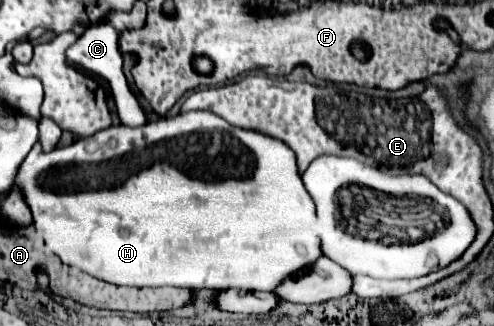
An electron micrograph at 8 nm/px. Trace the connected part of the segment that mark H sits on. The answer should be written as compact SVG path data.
M186 111L186 113L178 113L174 117L160 117L158 121L148 121L146 125L142 127L126 127L126 125L118 125L118 127L108 127L108 129L102 129L90 137L84 137L68 147L56 147L52 149L50 153L42 153L41 143L38 141L33 147L32 151L28 153L28 157L24 159L22 163L22 171L18 173L18 179L16 183L26 191L26 201L30 203L30 209L32 209L32 215L34 215L34 225L36 227L42 227L44 231L44 241L46 245L50 247L50 251L54 251L66 265L72 265L72 267L78 267L80 271L92 275L92 277L98 277L102 281L108 281L108 283L114 283L114 285L134 285L134 287L164 287L164 285L170 285L170 287L188 287L188 289L244 289L244 291L274 291L282 281L302 273L304 269L312 267L324 253L322 253L322 243L320 243L320 237L314 233L314 223L316 223L316 205L310 197L310 193L306 191L304 183L302 183L302 175L298 171L298 165L296 165L296 155L294 151L280 139L274 139L270 135L264 135L260 131L252 131L252 129L242 129L242 127L234 127L230 125L228 121L224 121L220 115L212 113L212 111Z

